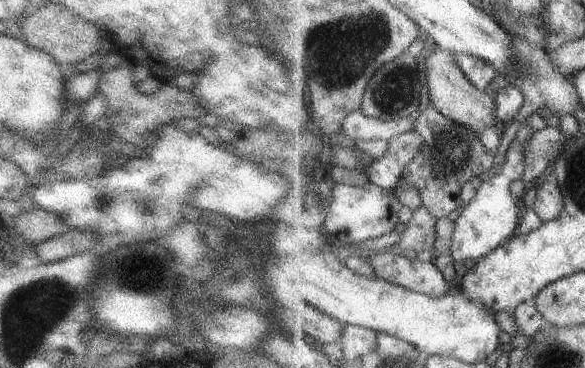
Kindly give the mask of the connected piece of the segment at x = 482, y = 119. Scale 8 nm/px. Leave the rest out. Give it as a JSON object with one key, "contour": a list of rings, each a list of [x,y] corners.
{"contour":[[[429,41],[425,51],[427,56],[425,63],[426,80],[429,87],[429,95],[434,105],[443,112],[443,115],[473,127],[475,131],[482,133],[484,129],[498,125],[495,110],[497,102],[494,96],[489,96],[487,92],[481,91],[470,79],[465,75],[463,68],[459,65],[459,60],[452,51],[444,50]]]}

